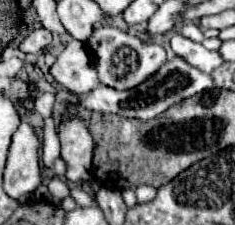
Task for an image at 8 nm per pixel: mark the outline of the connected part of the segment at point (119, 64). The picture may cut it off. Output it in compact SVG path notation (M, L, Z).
M115 27L95 29L89 39L89 49L91 49L89 55L97 67L99 81L107 87L117 89L117 91L127 91L127 89L141 85L145 79L149 79L149 75L155 75L159 71L159 67L167 61L165 49L161 45L141 41L141 39L137 39L125 31L119 31Z

